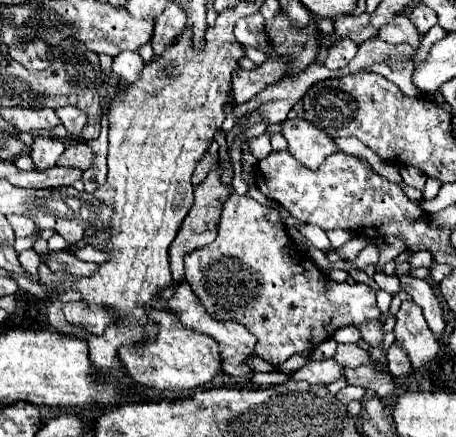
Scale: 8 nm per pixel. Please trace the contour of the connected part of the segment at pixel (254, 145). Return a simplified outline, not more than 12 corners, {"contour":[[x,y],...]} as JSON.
{"contour":[[265,132],[250,140],[258,160],[269,154],[271,135]]}

